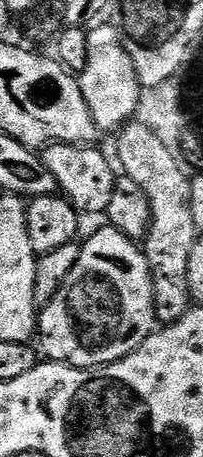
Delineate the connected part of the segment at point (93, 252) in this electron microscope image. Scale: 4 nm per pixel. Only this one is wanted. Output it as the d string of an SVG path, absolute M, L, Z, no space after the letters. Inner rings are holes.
M103 224L87 243L82 243L77 264L73 264L73 272L69 272L65 284L61 284L61 292L53 296L49 305L42 307L37 318L37 342L44 359L89 370L129 356L139 349L156 326L153 280L147 257L129 236L117 232L117 228L109 224Z

